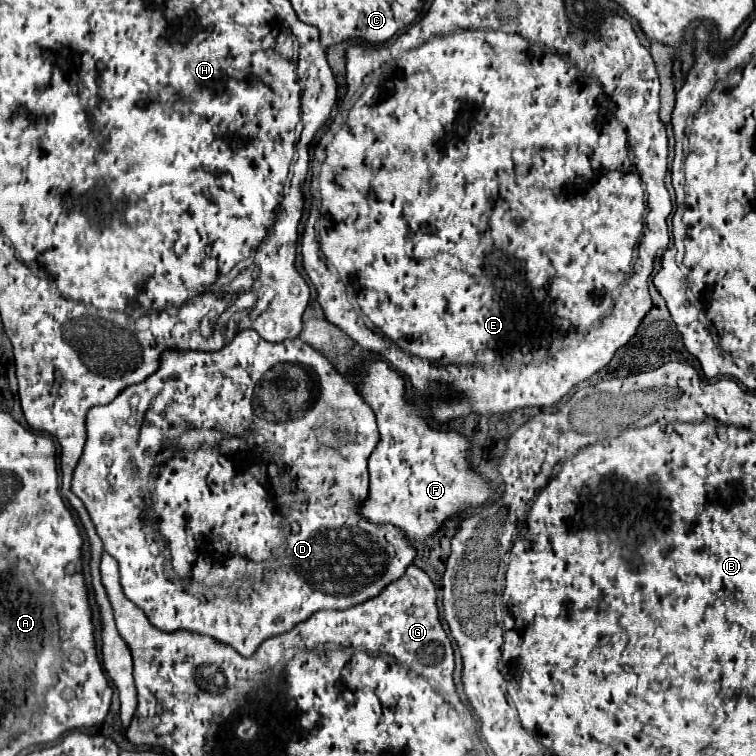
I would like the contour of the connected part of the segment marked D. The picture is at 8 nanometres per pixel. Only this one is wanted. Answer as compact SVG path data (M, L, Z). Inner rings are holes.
M241 330L241 334L237 334L237 338L233 338L233 342L229 342L229 346L225 346L219 352L193 352L189 356L177 354L175 350L163 352L161 366L159 366L157 374L151 374L145 382L129 386L113 402L109 402L105 406L91 408L87 414L87 444L85 444L83 456L81 456L81 460L75 468L75 474L73 474L73 492L83 500L85 508L87 508L87 512L97 528L97 534L103 540L104 551L109 552L119 562L121 586L123 586L125 596L131 598L131 602L135 602L147 614L147 618L153 626L159 626L159 630L163 630L163 626L165 626L165 632L173 632L175 628L203 632L203 634L217 638L219 642L231 644L241 656L253 656L263 640L277 636L277 634L283 634L283 632L289 632L295 624L307 620L317 610L323 610L323 608L345 610L349 606L355 606L359 602L365 602L365 600L377 596L385 586L389 586L391 582L401 578L405 574L405 568L413 562L415 550L409 542L405 542L405 538L401 538L399 530L393 530L393 526L371 524L369 520L357 516L357 512L355 512L357 504L361 500L365 500L365 496L369 492L367 458L373 452L373 448L377 446L375 442L379 442L379 436L377 436L377 424L375 424L373 410L361 400L361 396L355 392L355 388L349 382L345 382L345 378L333 368L333 364L323 354L319 354L315 348L301 342L299 338L285 340L281 344L271 344L271 342L265 342L255 330ZM187 428L219 428L225 434L231 434L231 438L217 444L217 446L205 444L197 452L195 450L181 452L157 470L155 458L163 450L163 440L177 440L187 432ZM277 450L283 456L283 464L285 464L287 472L283 470L283 466L279 466L279 470L277 470ZM283 474L289 478L289 488L283 484ZM151 518L155 520L157 528L153 526ZM167 548L171 550L171 556L173 556L173 560L171 560L173 568L169 566ZM249 562L253 562L253 568L247 568L247 572L245 572L245 566ZM185 572L189 572L191 578L197 580L196 586L187 584L188 580L183 579ZM198 582L207 586L207 590L213 590L213 588L221 590L221 594L206 593Z

